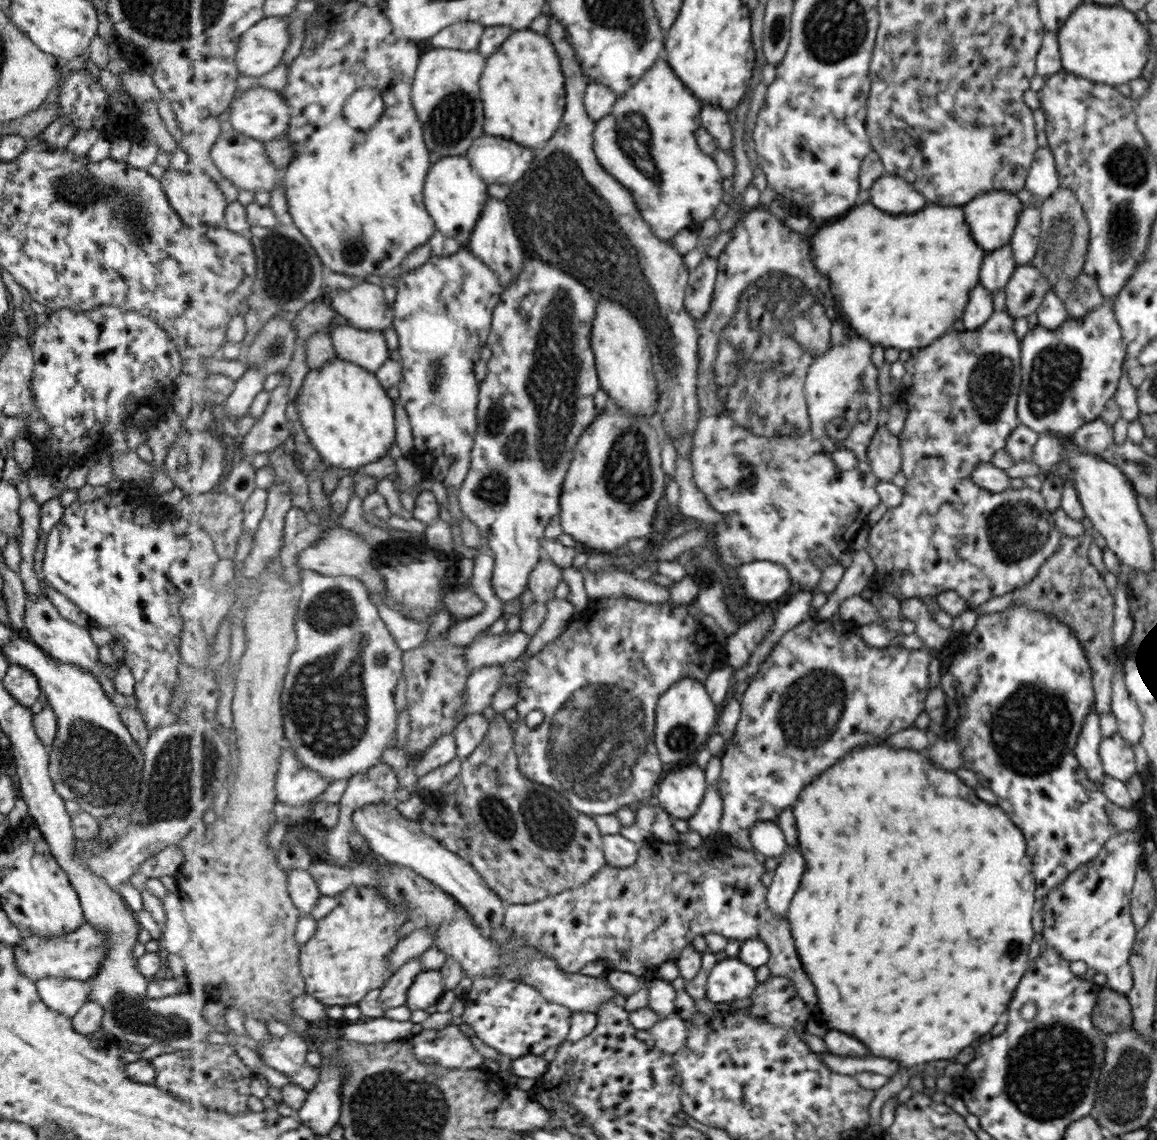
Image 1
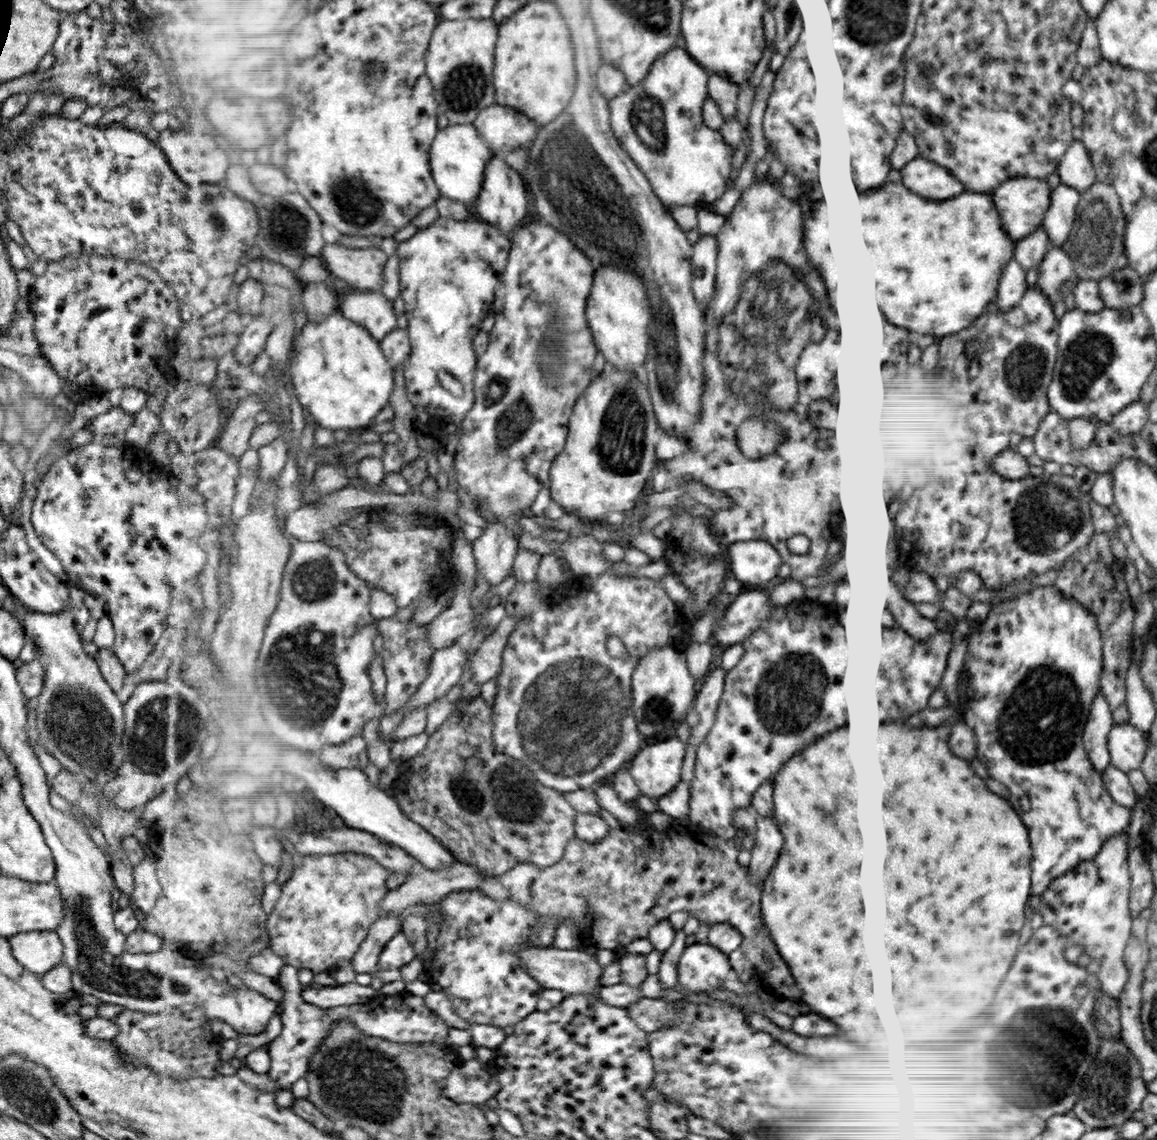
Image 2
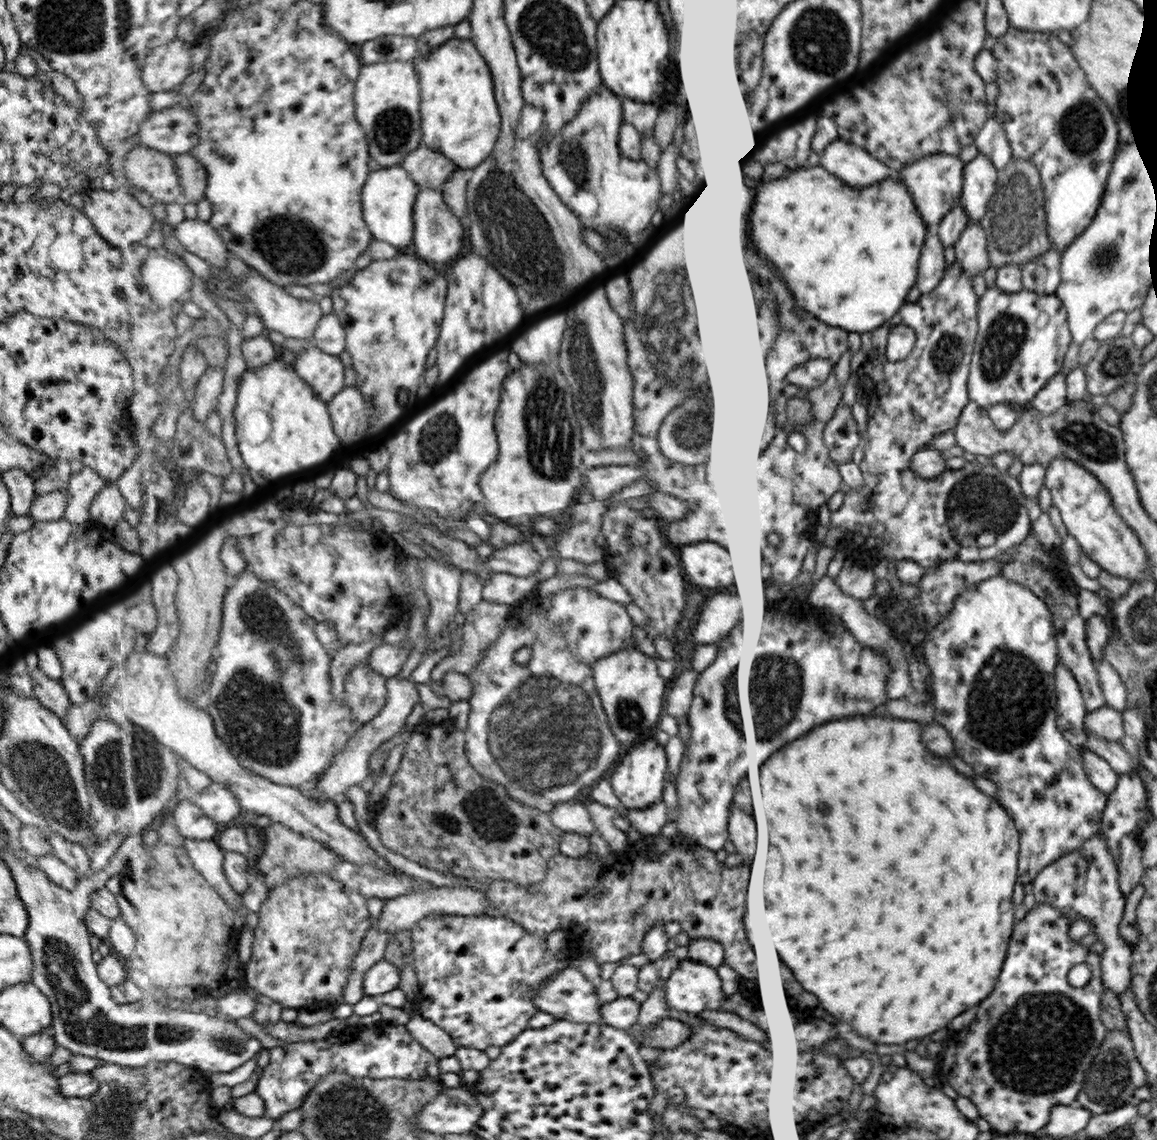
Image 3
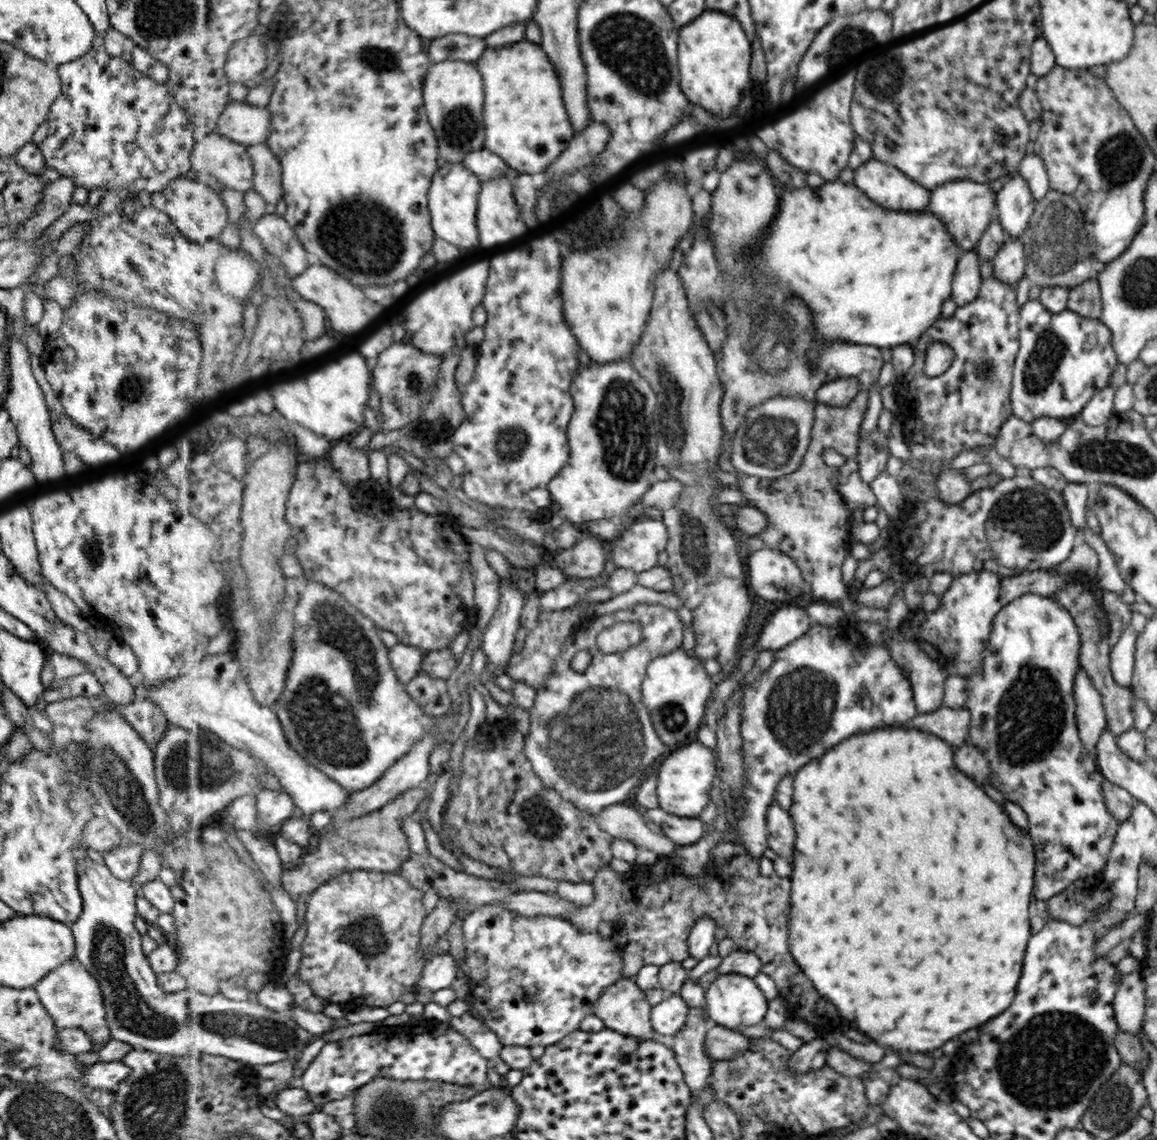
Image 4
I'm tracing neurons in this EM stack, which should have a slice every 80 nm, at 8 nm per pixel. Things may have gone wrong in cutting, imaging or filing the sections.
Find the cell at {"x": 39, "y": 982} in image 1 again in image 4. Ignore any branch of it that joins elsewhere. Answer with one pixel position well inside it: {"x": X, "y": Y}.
{"x": 72, "y": 998}

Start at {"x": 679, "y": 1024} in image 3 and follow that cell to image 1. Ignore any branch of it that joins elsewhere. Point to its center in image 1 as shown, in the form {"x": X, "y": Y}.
{"x": 670, "y": 1034}

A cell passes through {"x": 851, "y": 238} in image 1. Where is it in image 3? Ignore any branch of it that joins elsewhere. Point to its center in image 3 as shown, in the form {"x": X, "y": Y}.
{"x": 850, "y": 259}

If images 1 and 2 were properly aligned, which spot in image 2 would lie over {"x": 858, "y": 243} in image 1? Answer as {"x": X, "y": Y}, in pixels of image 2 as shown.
{"x": 891, "y": 225}

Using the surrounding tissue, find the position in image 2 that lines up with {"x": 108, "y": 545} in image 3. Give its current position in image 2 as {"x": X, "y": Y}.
{"x": 146, "y": 467}

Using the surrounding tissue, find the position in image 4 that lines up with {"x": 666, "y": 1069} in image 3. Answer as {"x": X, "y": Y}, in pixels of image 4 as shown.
{"x": 704, "y": 1075}

